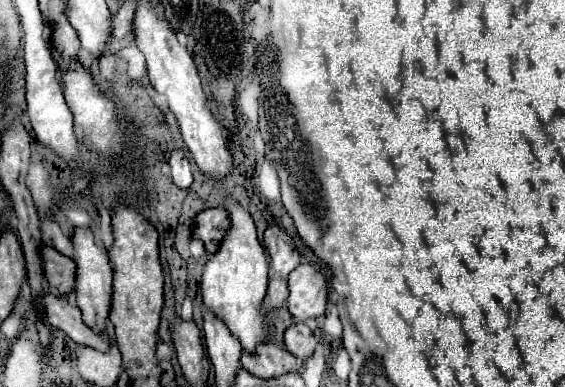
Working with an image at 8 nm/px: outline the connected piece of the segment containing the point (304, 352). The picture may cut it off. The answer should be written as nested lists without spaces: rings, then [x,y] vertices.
[[[295,323],[285,331],[285,345],[287,345],[287,351],[293,353],[295,357],[307,359],[315,351],[317,337],[305,323]]]

